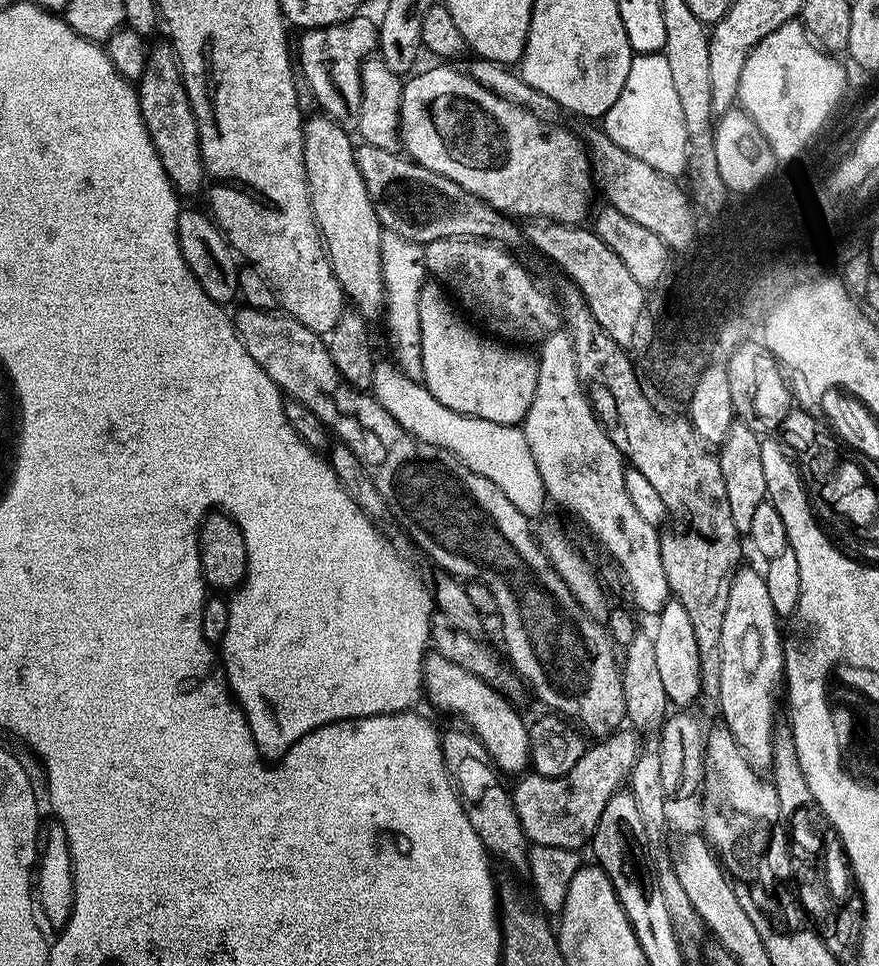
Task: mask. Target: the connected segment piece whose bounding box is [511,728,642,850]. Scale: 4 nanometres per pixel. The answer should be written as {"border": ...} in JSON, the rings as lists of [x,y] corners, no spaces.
{"border":[[[617,729],[593,744],[595,745],[589,745],[585,749],[582,758],[564,775],[553,777],[530,772],[517,779],[519,782],[511,791],[512,805],[515,806],[519,822],[532,844],[581,849],[580,846],[583,843],[585,845],[591,839],[593,830],[597,828],[598,819],[602,816],[606,802],[632,775],[634,762],[637,761],[642,747],[641,737],[635,729]]]}

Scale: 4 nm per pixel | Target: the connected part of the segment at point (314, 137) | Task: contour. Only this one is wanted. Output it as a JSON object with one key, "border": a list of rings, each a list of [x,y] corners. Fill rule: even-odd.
{"border":[[[315,115],[303,121],[304,165],[310,206],[324,237],[324,249],[328,251],[332,272],[338,278],[345,297],[365,320],[372,322],[384,311],[380,219],[356,165],[356,148],[348,137],[349,129],[336,124],[329,116]]]}

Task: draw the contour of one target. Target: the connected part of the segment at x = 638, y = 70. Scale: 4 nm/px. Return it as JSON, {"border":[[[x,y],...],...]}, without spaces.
{"border":[[[661,53],[633,55],[626,86],[622,86],[618,102],[614,102],[602,118],[602,130],[615,144],[622,146],[626,154],[642,158],[646,166],[654,166],[654,170],[673,178],[685,175],[688,166],[686,122],[682,122],[682,109],[670,65]]]}

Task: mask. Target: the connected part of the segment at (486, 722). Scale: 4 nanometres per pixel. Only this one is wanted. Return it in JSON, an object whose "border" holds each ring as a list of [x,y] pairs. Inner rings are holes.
{"border":[[[432,654],[424,661],[424,683],[422,685],[423,695],[428,696],[428,700],[440,712],[449,712],[452,716],[457,716],[457,721],[463,722],[482,742],[482,746],[486,746],[486,750],[490,754],[492,763],[496,765],[501,773],[516,772],[520,774],[529,767],[530,757],[528,754],[528,729],[529,725],[524,724],[524,720],[519,716],[521,714],[511,701],[507,700],[504,694],[497,692],[487,684],[481,677],[476,677],[474,673],[470,673],[450,661],[449,658]]]}

